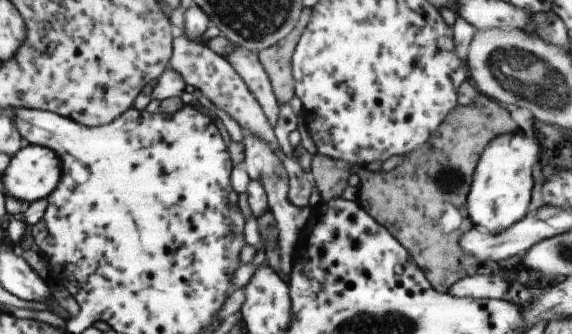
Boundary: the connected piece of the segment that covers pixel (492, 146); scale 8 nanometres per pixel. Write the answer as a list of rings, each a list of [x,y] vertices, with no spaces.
[[[517,131],[495,137],[481,153],[467,197],[470,221],[477,229],[502,233],[523,220],[529,212],[534,178],[533,165],[540,162],[540,145],[533,132]]]

